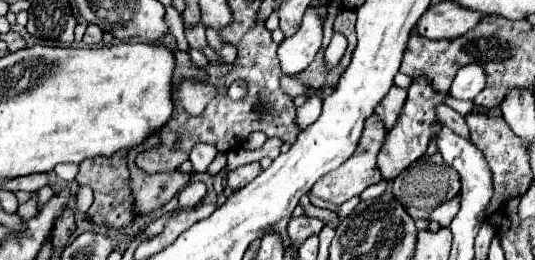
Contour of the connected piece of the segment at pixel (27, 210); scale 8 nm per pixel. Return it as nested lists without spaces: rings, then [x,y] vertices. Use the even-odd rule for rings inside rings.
[[[32,196],[28,202],[24,202],[24,204],[18,206],[18,214],[20,214],[24,220],[30,220],[30,216],[34,216],[34,212],[38,212],[36,204],[38,204],[38,200],[36,200],[36,196]]]

